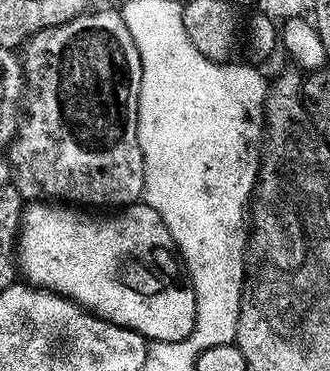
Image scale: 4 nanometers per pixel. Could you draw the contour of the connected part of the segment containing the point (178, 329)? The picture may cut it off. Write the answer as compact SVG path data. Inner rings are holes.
M62 201L31 202L22 212L16 263L21 274L22 271L26 274L23 275L25 282L35 287L45 287L46 290L55 291L58 295L64 295L66 298L71 299L73 303L78 303L94 315L108 320L109 323L115 323L140 333L147 341L156 343L184 341L184 337L188 337L196 325L196 293L194 292L194 286L190 283L190 272L185 269L180 270L180 252L172 233L168 229L168 225L164 225L160 213L156 213L156 209L152 209L150 204L145 201L132 203L130 206L115 210L113 213L91 213L89 210L79 209L77 206L67 205Z

